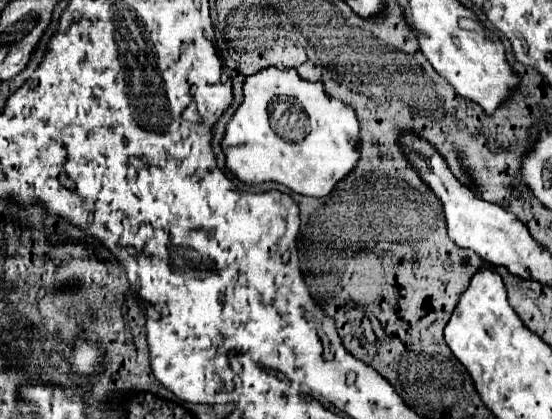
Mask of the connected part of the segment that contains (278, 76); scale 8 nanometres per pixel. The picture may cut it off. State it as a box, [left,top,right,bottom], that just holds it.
[221,66,359,198]

